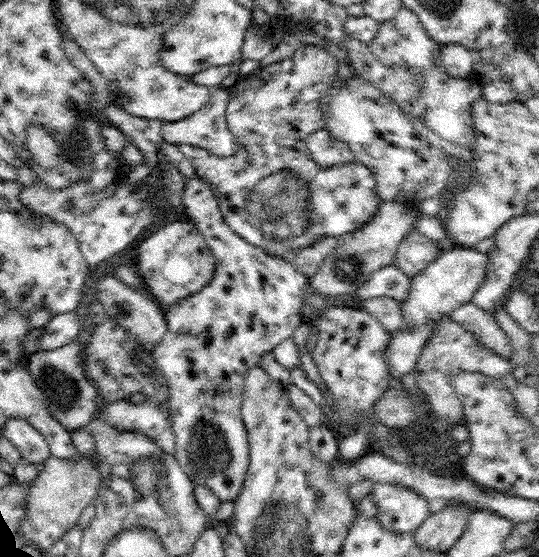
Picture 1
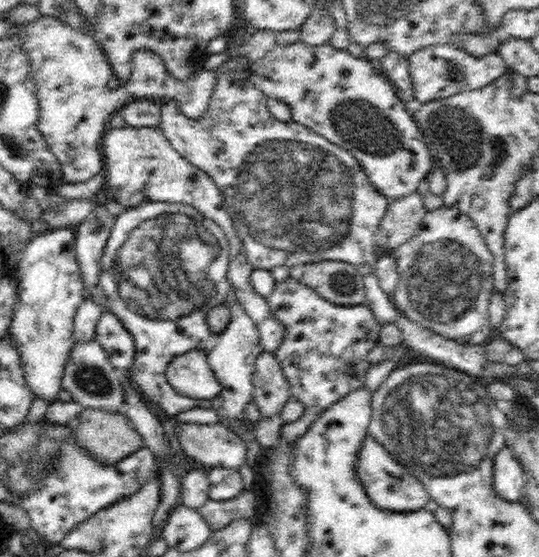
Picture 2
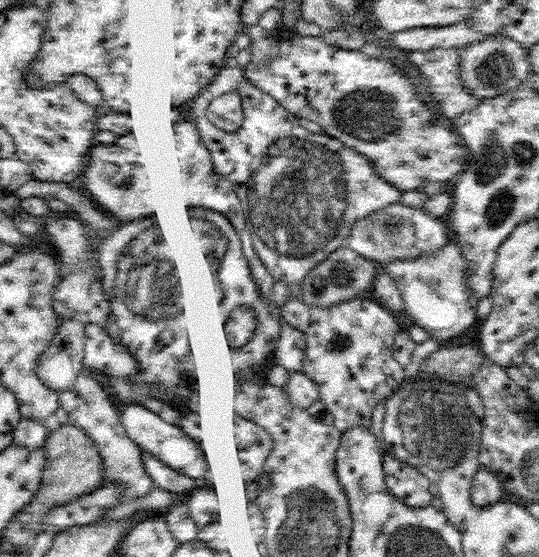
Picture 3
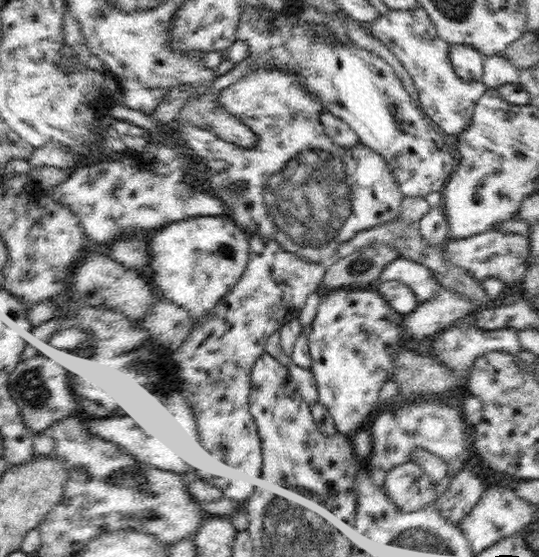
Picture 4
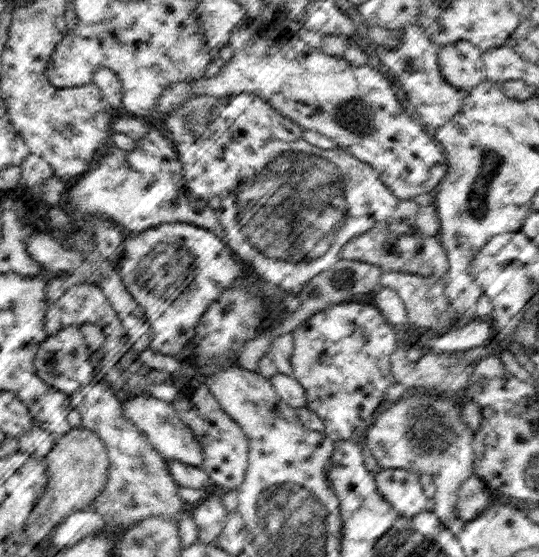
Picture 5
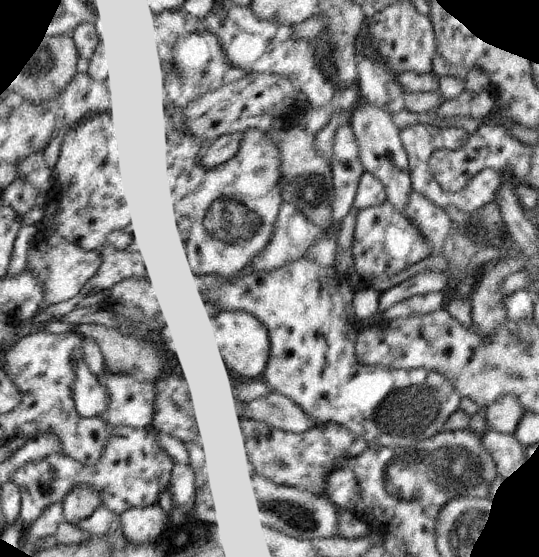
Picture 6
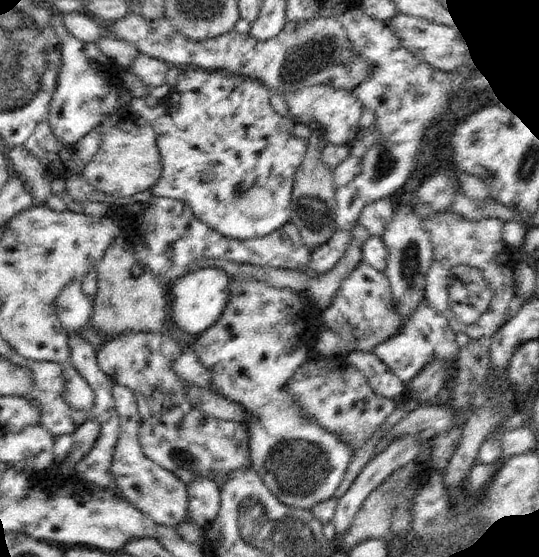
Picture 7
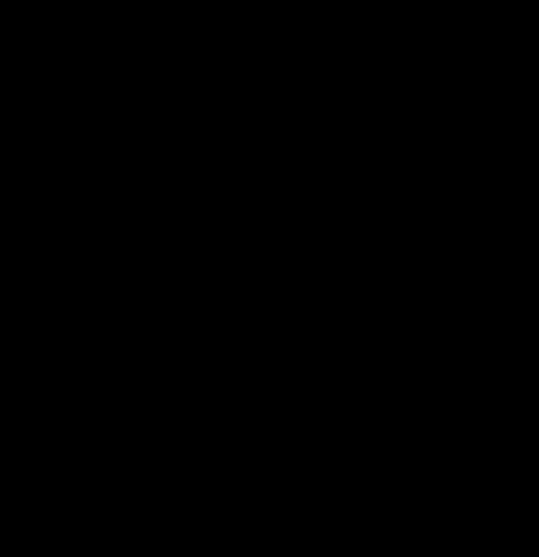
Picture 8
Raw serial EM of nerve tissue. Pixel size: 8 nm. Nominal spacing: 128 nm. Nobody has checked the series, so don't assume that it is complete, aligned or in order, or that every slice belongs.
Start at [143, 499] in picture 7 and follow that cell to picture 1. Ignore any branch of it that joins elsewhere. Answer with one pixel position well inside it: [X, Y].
[71, 398]

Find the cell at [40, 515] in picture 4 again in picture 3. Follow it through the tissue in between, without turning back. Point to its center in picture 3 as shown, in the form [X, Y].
[74, 467]

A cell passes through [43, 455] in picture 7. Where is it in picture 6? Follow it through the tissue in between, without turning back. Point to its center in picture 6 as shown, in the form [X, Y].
[140, 525]

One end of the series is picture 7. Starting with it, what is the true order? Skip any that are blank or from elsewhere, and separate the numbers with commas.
7, 6, 1, 4, 5, 3, 2

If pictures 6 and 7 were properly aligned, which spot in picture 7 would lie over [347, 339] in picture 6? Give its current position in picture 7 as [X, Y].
[298, 357]

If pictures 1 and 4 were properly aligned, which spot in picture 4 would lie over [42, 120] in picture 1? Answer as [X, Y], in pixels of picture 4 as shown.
[50, 112]

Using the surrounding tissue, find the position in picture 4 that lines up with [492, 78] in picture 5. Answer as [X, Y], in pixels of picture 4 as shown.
[498, 83]

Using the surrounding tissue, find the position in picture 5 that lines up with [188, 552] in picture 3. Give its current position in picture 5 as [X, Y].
[195, 545]

